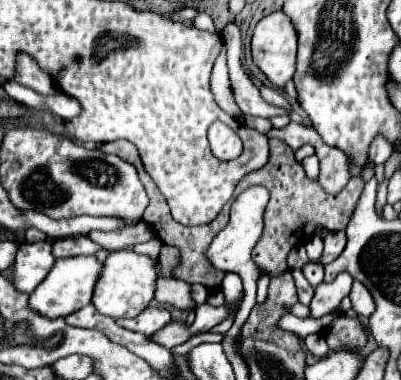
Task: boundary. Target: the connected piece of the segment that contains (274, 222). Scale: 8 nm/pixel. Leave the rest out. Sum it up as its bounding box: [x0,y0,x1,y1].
[252,139,364,275]

